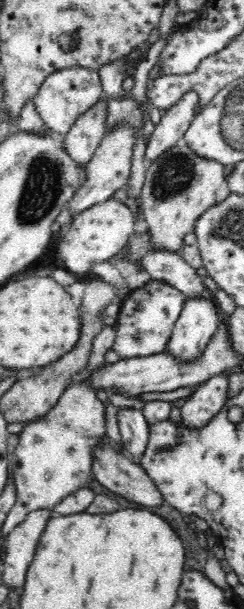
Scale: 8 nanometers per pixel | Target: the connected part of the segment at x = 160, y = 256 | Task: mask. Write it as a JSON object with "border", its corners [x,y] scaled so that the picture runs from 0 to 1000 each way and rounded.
{"border":[[[611,407],[578,424],[578,433],[623,458],[713,470],[766,491],[861,481],[828,461],[832,456],[742,422],[738,415]]]}

